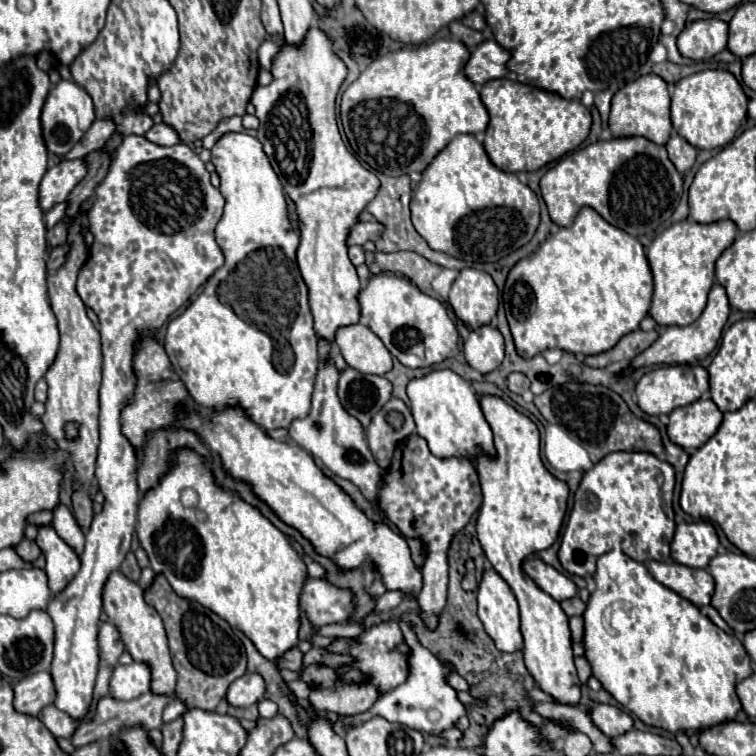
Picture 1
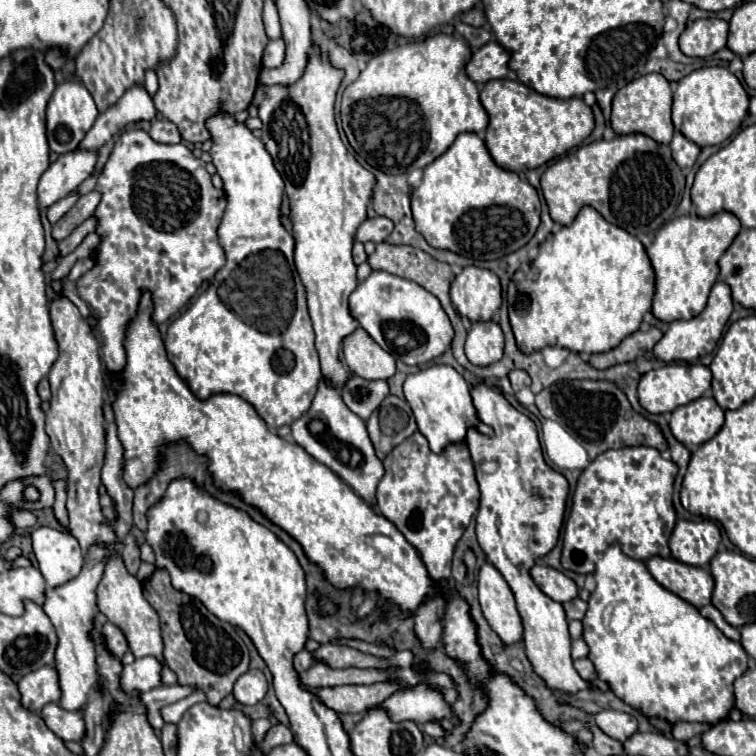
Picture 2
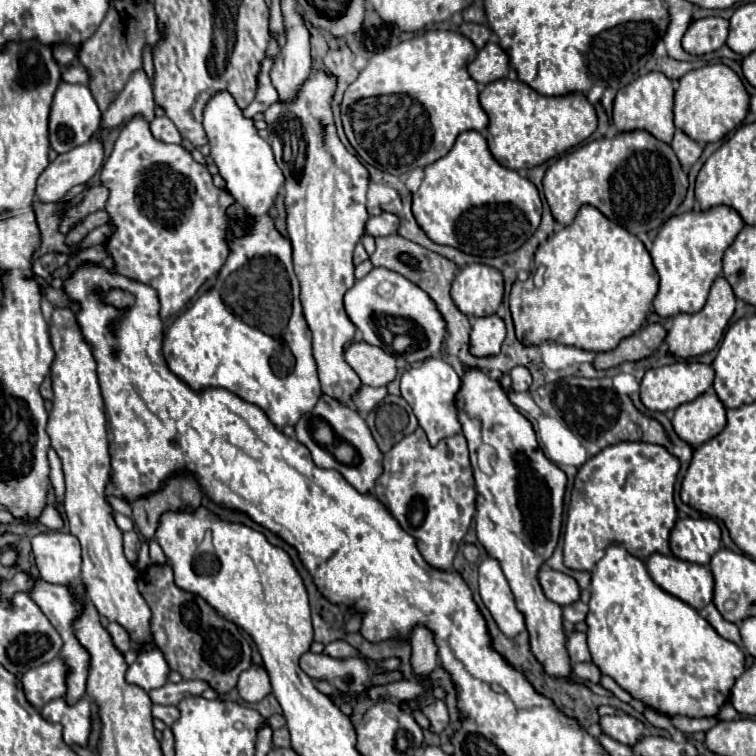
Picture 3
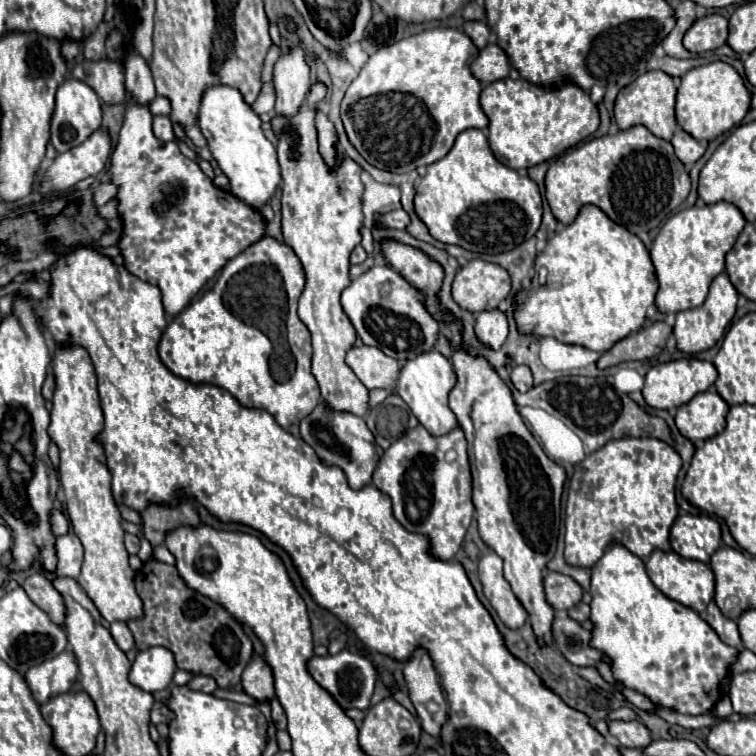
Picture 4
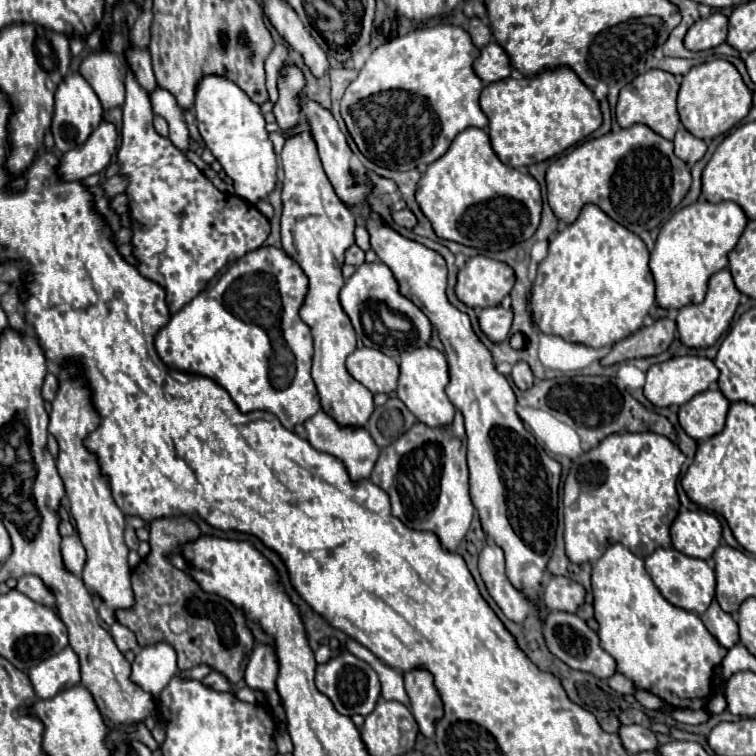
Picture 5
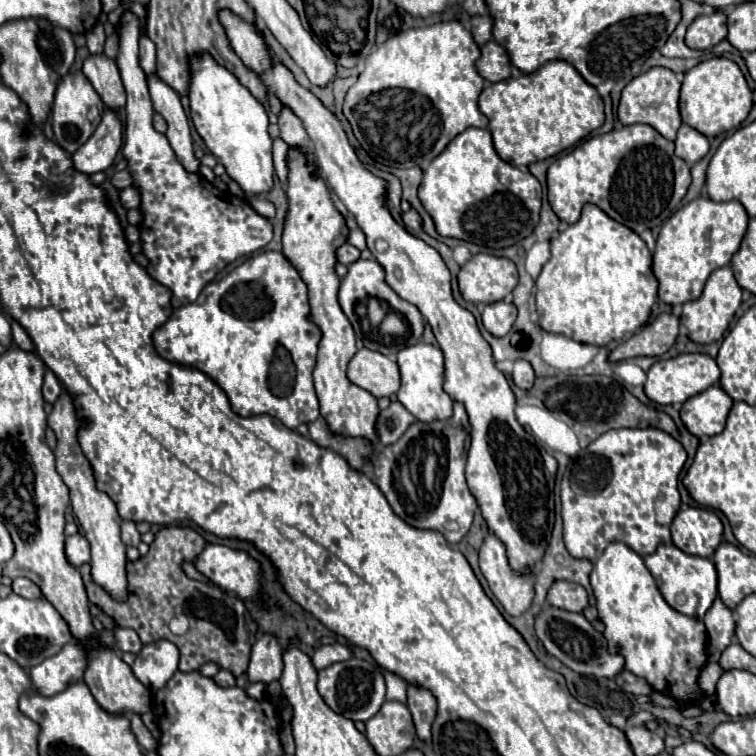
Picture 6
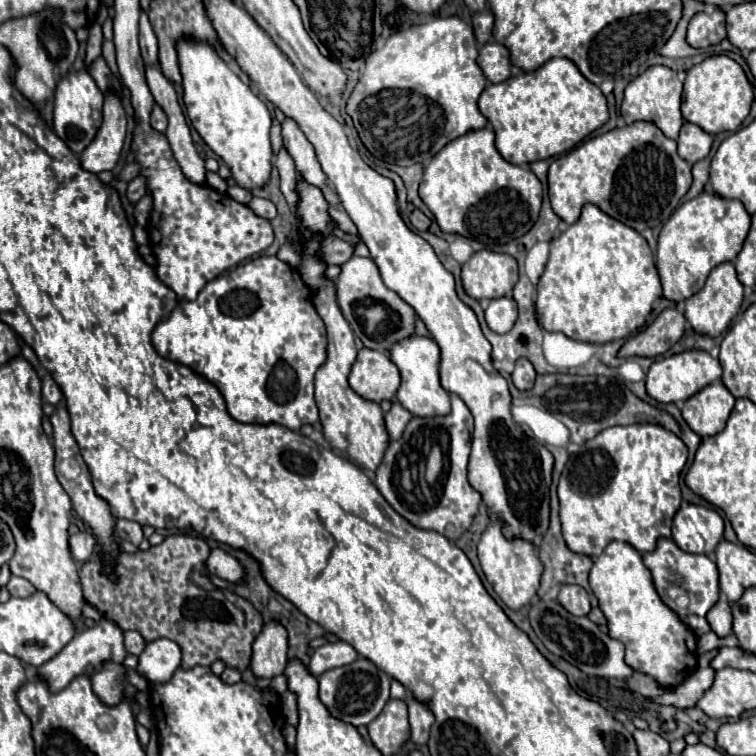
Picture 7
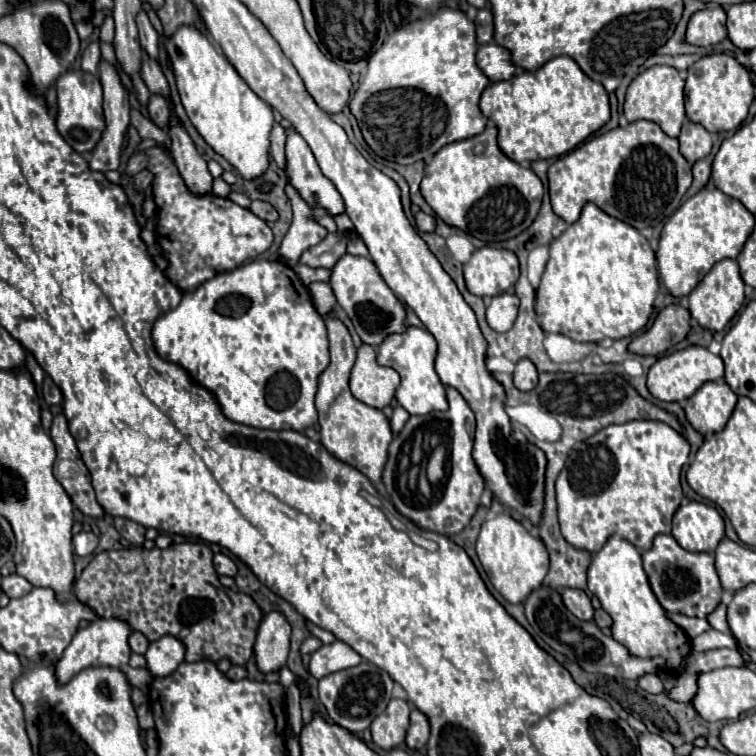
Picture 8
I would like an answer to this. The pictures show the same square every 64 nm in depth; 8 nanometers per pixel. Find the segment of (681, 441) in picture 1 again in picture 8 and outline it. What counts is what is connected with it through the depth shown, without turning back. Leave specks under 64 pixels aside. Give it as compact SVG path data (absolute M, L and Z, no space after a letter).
M714 380L706 382L702 388L696 390L686 402L686 418L688 422L702 434L714 434L720 432L734 406L738 402L738 396L728 388L724 380Z

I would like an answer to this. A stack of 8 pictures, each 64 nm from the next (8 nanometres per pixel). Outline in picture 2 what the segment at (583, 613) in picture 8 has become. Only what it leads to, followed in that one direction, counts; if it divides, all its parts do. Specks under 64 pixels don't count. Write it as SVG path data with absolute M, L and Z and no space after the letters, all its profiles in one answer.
M538 562L532 570L530 570L534 582L540 586L540 590L550 596L552 600L564 604L564 602L570 602L578 596L578 586L572 578L568 578L566 574Z

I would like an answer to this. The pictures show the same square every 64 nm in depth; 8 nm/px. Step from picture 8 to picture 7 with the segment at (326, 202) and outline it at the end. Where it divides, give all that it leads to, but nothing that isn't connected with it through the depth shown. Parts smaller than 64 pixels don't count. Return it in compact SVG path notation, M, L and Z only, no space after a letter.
M286 118L286 122L282 124L282 136L284 136L284 148L288 150L288 154L294 160L298 178L302 178L306 184L320 188L324 192L324 198L328 200L328 204L336 206L340 202L340 198L328 186L328 180L326 180L318 160L316 160L312 144L306 140L306 136L302 134L302 130L296 126L294 120Z

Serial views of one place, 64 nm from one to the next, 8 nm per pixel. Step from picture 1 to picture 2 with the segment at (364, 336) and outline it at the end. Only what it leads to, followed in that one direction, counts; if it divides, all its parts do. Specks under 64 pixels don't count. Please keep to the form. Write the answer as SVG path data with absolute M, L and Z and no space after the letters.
M362 328L344 340L344 362L364 380L388 380L396 372L396 360L382 350Z

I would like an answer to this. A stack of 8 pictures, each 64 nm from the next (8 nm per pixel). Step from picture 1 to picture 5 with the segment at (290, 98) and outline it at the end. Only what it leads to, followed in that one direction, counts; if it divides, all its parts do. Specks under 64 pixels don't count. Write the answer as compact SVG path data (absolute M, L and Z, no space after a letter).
M306 120L298 124L296 132L300 134L288 138L280 154L284 166L282 250L300 264L310 280L300 316L312 328L314 336L316 352L312 360L312 378L320 396L322 410L328 412L328 416L332 416L336 424L366 428L368 416L372 416L374 412L374 396L346 370L346 358L356 350L356 336L346 312L338 302L338 292L344 286L340 268L344 264L344 250L354 244L356 218L334 194L334 188L322 170L316 144L310 138Z

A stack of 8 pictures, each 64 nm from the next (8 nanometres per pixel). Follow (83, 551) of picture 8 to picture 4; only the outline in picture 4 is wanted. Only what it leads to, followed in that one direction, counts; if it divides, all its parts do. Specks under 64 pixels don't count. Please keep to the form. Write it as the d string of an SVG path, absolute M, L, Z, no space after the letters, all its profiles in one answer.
M64 534L56 538L56 552L58 552L58 576L70 576L70 578L78 578L80 574L80 566L82 566L82 544L78 540L76 534Z

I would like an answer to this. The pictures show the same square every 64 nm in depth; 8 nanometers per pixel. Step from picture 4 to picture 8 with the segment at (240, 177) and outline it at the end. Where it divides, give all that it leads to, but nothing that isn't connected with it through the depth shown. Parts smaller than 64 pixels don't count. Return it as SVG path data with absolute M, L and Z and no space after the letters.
M180 26L172 36L164 38L164 48L176 76L176 88L184 110L200 136L224 156L242 178L260 176L268 166L268 134L274 124L272 108L252 92L232 64L198 28Z

